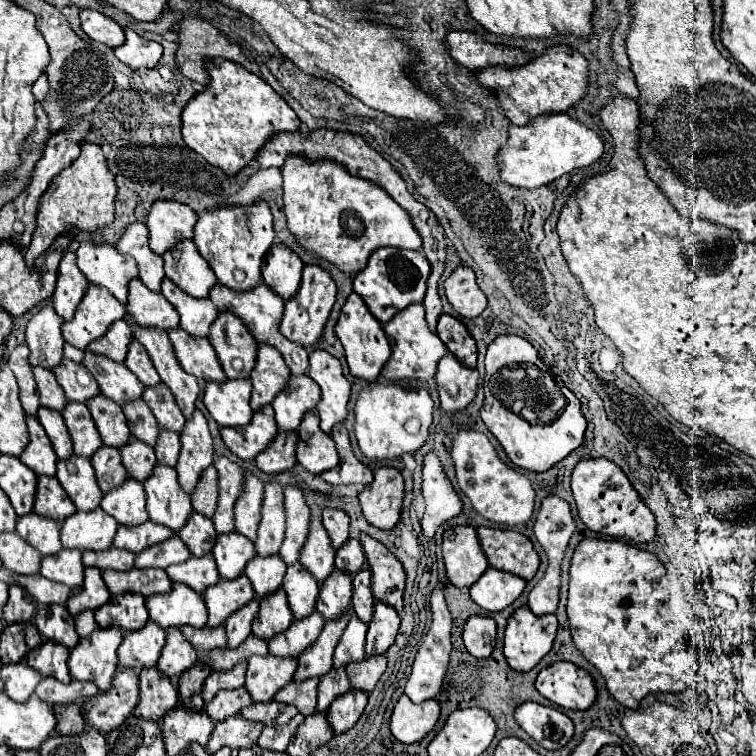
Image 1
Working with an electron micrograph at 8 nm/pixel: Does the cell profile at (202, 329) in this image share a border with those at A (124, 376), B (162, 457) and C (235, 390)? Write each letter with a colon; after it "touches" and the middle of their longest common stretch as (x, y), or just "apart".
A: apart
B: apart
C: apart

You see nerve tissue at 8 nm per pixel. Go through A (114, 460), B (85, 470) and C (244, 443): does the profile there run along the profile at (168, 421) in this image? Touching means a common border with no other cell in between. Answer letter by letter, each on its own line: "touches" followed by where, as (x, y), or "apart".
A: apart
B: apart
C: apart

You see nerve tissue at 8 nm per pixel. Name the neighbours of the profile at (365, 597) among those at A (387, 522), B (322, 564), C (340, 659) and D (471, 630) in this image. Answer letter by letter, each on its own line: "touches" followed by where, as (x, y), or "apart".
A: apart
B: apart
C: touches (360, 619)
D: apart

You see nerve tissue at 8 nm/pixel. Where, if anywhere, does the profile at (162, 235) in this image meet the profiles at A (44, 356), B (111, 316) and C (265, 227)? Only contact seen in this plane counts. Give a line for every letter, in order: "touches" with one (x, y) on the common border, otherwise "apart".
A: apart
B: apart
C: touches (193, 227)

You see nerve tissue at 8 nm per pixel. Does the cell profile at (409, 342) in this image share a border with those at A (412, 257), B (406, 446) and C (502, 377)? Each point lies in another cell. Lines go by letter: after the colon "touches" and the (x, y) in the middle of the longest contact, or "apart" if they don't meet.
A: touches (402, 309)
B: touches (389, 380)
C: apart

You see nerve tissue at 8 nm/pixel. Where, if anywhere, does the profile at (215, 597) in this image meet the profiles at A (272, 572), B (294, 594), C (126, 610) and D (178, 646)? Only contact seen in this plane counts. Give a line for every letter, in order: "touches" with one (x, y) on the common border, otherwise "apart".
A: touches (251, 584)
B: apart
C: apart
D: apart

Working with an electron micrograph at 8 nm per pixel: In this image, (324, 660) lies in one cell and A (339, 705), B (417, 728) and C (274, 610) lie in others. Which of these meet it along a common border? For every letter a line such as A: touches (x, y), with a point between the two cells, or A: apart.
A: apart
B: apart
C: apart

